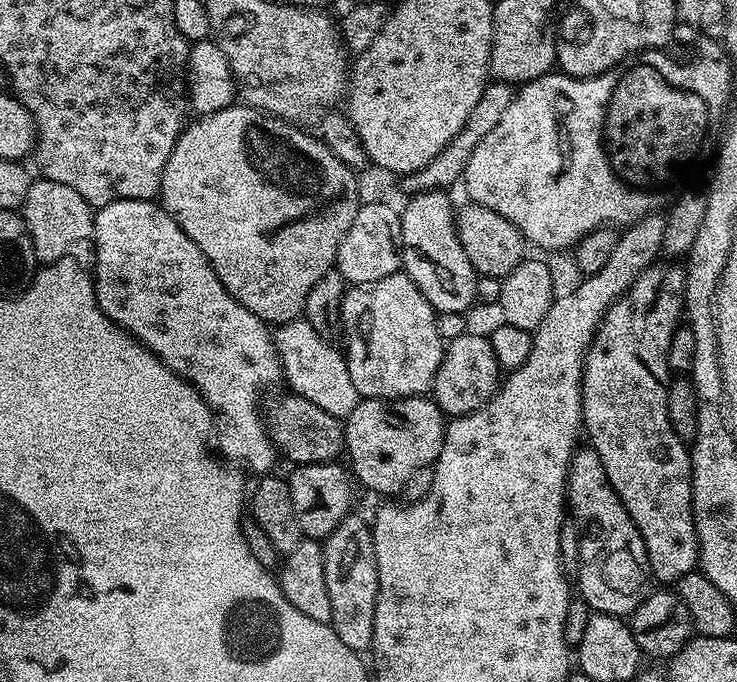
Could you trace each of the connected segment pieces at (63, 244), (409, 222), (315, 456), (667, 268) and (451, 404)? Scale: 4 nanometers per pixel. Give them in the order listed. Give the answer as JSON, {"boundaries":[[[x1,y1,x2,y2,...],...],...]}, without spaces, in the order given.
{"boundaries":[[[33,179,22,205,22,215,32,245,36,251,37,261,55,262,69,255,79,244,89,243,94,230,94,209,91,204,70,186,62,186,62,182]],[[444,190,418,192,409,199,412,201,402,208,400,212,402,242,404,243,402,271,414,282,414,286,418,286,418,290,422,290,426,302,430,302,430,306,435,308,437,313,460,312,464,314,476,300,478,275,456,233,454,205,452,206,452,200,448,195,449,193]],[[287,394,281,400,272,400,262,408,264,426,277,453,289,460,289,465,330,464,341,459,345,451,342,420,328,414,302,396]],[[657,262,652,264,641,274,635,282,628,287,623,296,608,307,608,313,602,318,600,329,597,330,592,345,588,348,588,353,584,359,584,377,580,383,580,393,582,394,582,421,583,431,586,433,587,443,602,458,602,466,606,470,606,478,610,486,618,494,622,506,630,514,634,526,638,526,638,534,642,534,642,542,646,546,648,555,648,566,653,577,661,580,661,585,672,586,677,580,682,579,686,574,697,571,700,563,700,543,696,533,696,523,694,522,694,510,692,509,692,457,689,445,683,444,674,434,674,426,670,426,670,414,666,410,666,394,670,383,670,373,668,370,668,351,670,350,670,338,674,338,674,330,681,327,684,311,684,274,685,269,680,268,676,262]],[[468,330,463,336,447,341,444,357,438,366,438,374,430,389,430,396,445,417,455,418,482,407,495,394,501,383,502,369,498,358,494,358,491,339,487,335,479,336,473,330]]]}

